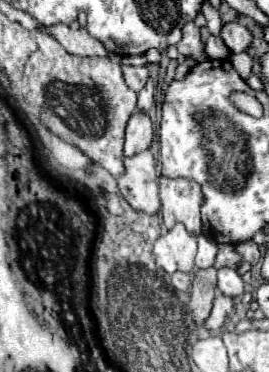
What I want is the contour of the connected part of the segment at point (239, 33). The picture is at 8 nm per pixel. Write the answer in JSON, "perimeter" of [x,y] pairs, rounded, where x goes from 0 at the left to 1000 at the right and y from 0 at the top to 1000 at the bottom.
{"perimeter":[[[836,62],[822,78],[822,105],[866,142],[903,142],[933,121],[933,89],[888,62]]]}

